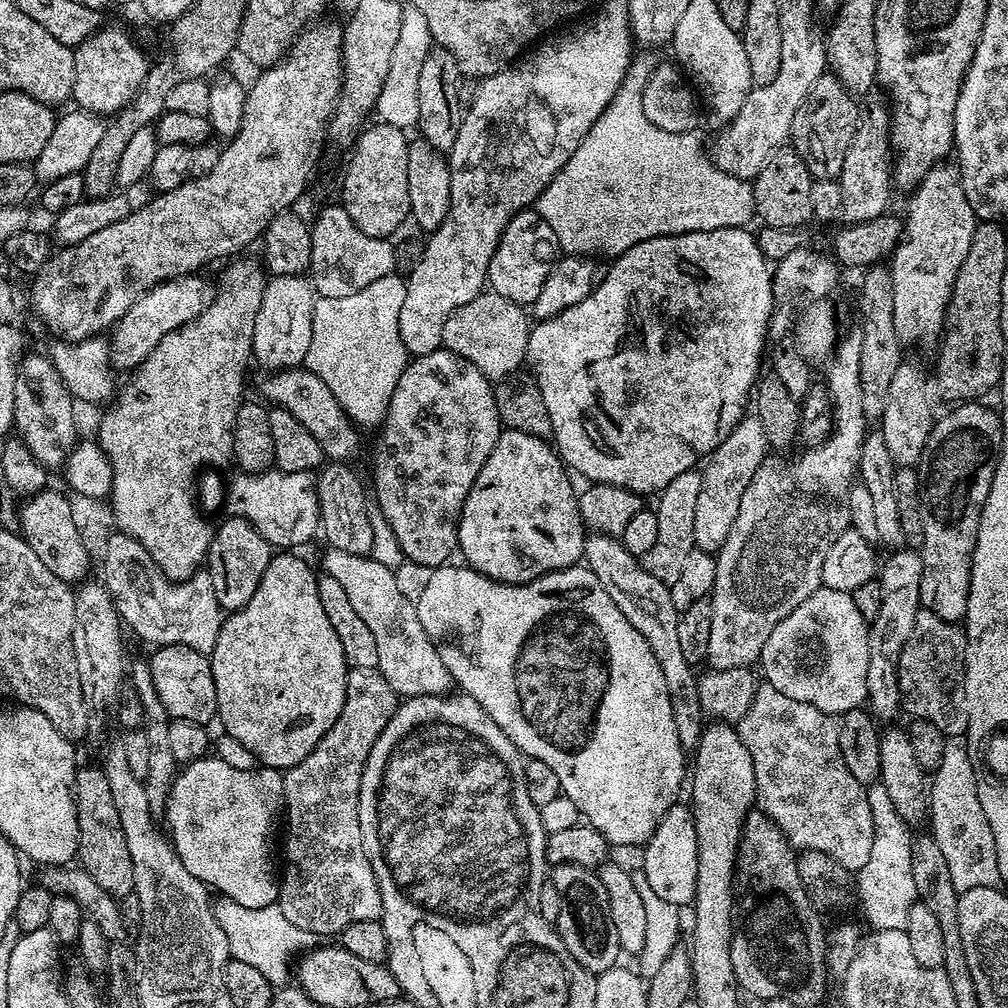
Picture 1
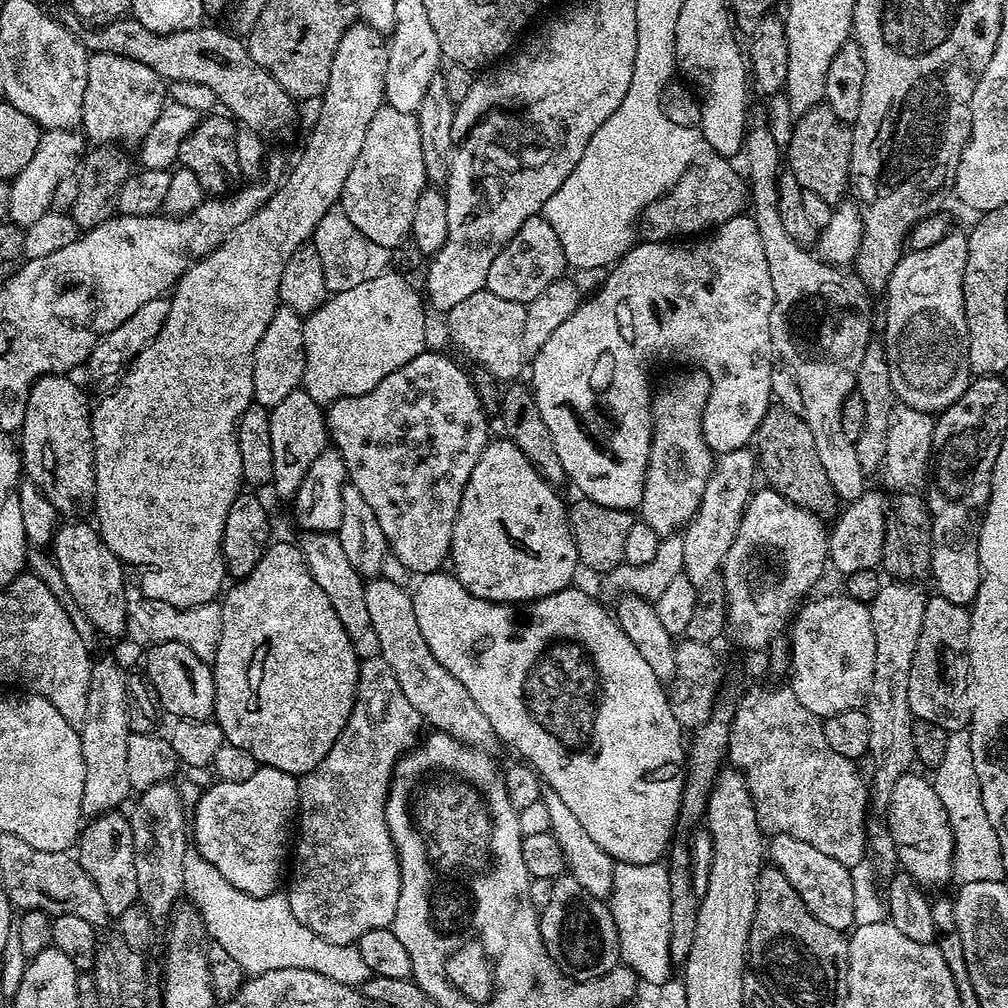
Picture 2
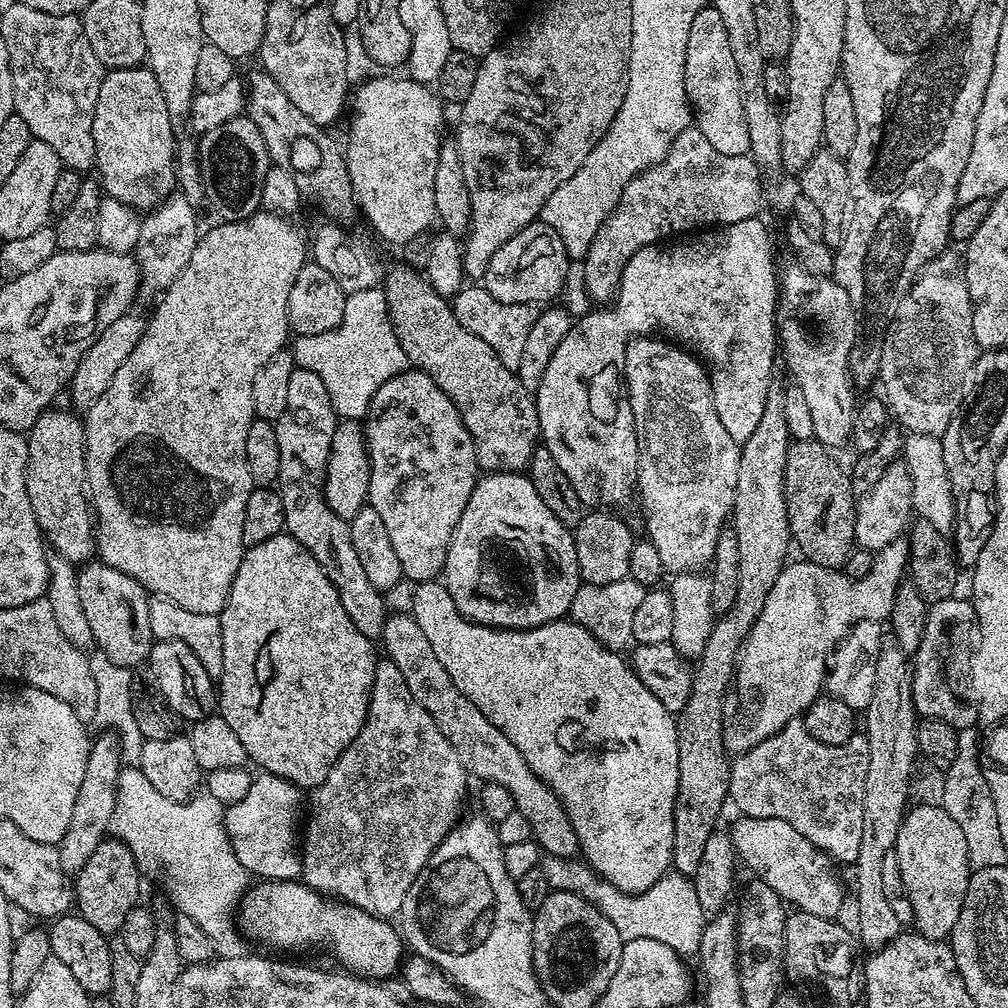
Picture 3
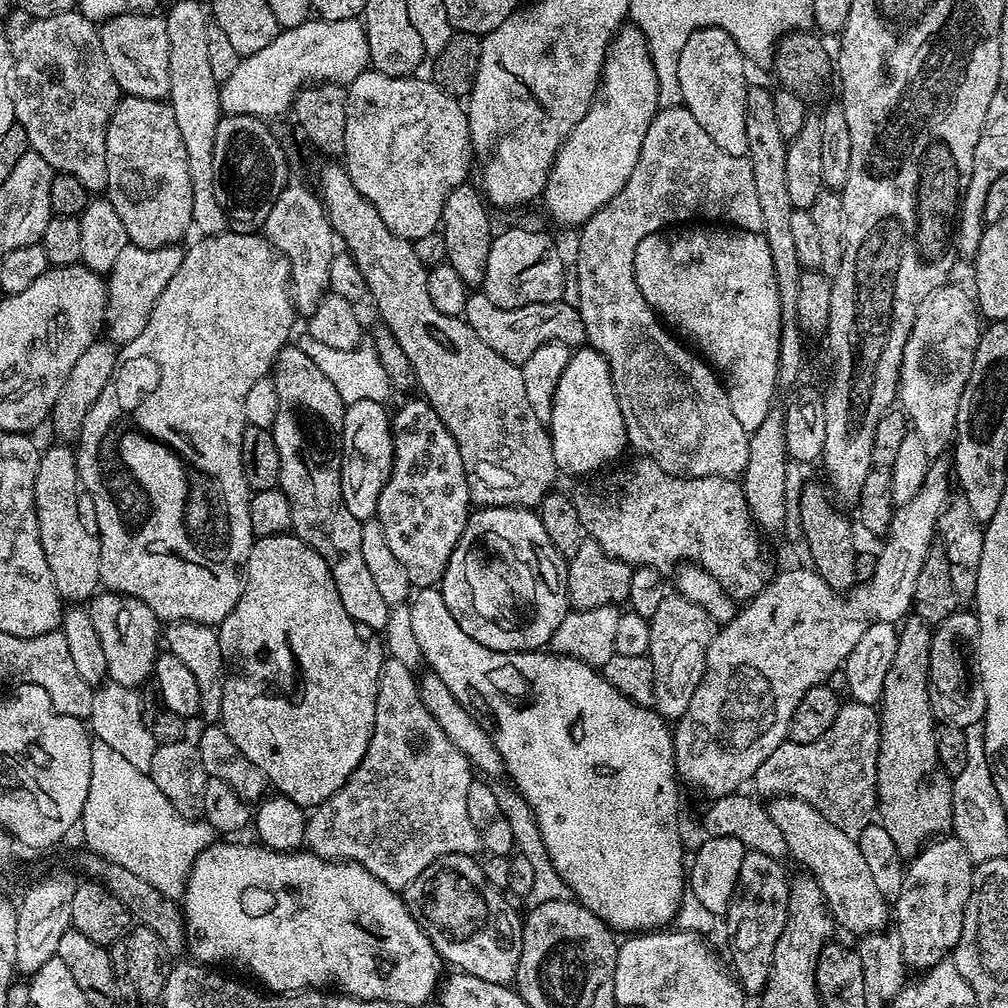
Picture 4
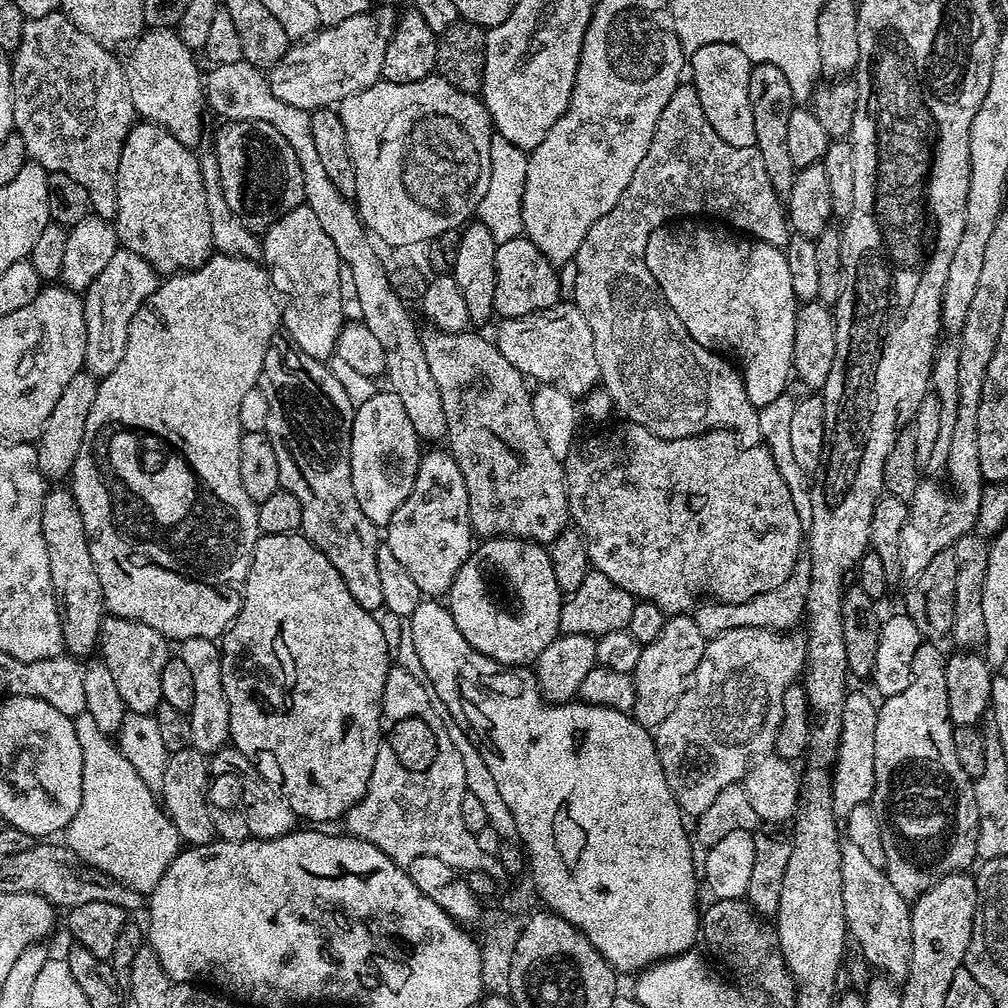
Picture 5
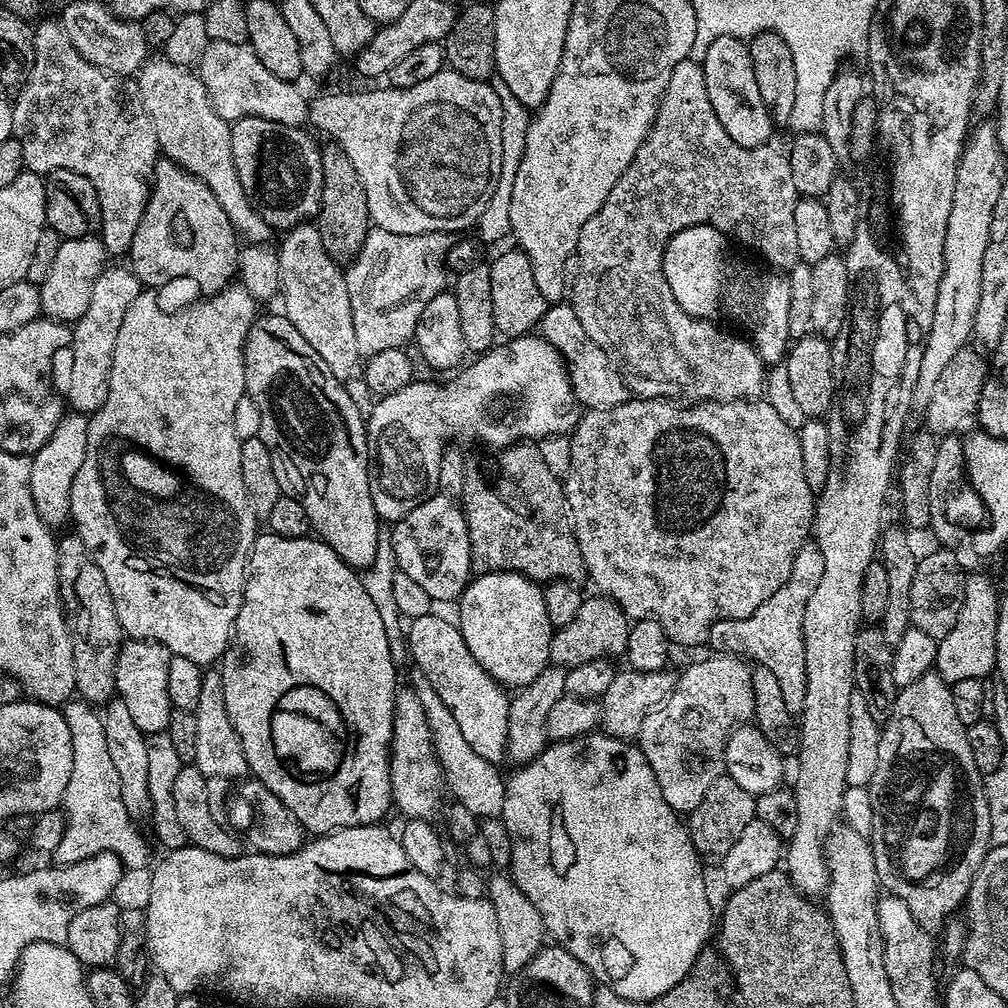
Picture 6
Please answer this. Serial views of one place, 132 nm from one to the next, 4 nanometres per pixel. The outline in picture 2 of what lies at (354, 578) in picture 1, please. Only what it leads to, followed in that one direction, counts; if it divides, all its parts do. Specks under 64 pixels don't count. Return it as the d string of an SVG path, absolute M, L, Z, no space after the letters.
M372 578L365 583L366 610L370 610L370 622L374 622L374 634L378 634L380 656L390 662L402 694L410 698L410 706L418 710L421 721L435 731L450 734L462 744L472 748L492 750L497 747L496 732L490 726L490 718L478 710L474 698L466 691L466 686L430 654L422 630L418 630L418 618L414 618L414 602L409 589L394 586L394 582L383 578Z

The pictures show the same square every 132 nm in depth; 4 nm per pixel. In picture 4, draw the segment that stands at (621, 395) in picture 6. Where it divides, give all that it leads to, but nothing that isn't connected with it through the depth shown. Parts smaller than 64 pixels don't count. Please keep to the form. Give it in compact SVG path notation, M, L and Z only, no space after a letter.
M476 290L468 297L462 319L468 323L470 330L474 330L474 334L478 334L478 338L482 338L482 342L486 342L486 346L490 346L490 350L502 354L502 358L512 364L523 364L534 350L538 350L538 346L551 340L576 346L585 339L580 309L564 304L561 299L521 308L503 308L494 306L483 290Z

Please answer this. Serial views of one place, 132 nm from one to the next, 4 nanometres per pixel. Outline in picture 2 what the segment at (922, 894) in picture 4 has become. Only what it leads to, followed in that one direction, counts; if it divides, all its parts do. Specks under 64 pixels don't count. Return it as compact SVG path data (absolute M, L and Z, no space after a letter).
M912 770L898 778L894 794L890 794L886 815L886 827L894 838L899 867L905 868L909 872L907 875L924 890L949 883L952 880L954 834L950 830L950 818L946 818L946 806L938 799L931 779L927 775L915 776Z

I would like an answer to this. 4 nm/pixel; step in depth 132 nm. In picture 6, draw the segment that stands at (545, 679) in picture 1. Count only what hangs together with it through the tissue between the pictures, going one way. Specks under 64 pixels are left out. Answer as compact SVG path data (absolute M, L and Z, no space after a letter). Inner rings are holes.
M439 614L414 618L407 625L406 639L411 663L416 663L415 671L421 672L430 686L438 690L438 698L442 698L442 702L446 702L446 710L454 714L454 722L458 722L466 742L470 742L478 754L489 758L503 757L508 747L509 693L505 685L474 662L474 654L470 654L470 646L466 646L459 627ZM593 730L587 736L549 743L529 764L517 767L515 771L512 777L507 777L504 785L504 801L499 819L504 821L510 834L510 875L518 890L522 890L522 894L526 894L530 902L534 902L538 914L542 914L545 933L561 948L574 954L574 958L578 958L578 962L586 966L590 975L609 984L614 994L637 1002L657 1000L688 977L688 971L709 943L708 935L711 932L713 935L714 912L712 916L708 888L704 885L703 874L700 873L702 857L692 845L685 821L672 811L666 798L662 798L662 790L658 786L658 778L654 778L650 762L646 762L642 750L635 743L619 740L617 736L605 736L603 731Z

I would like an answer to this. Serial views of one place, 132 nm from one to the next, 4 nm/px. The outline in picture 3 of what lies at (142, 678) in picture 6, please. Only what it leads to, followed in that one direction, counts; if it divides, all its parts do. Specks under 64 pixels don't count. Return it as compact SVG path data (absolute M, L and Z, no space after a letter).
M89 562L76 573L78 578L78 595L82 601L82 611L90 622L92 644L110 661L131 670L138 669L147 661L154 643L150 630L150 612L148 601L150 593L147 588L114 570L114 566L103 562Z

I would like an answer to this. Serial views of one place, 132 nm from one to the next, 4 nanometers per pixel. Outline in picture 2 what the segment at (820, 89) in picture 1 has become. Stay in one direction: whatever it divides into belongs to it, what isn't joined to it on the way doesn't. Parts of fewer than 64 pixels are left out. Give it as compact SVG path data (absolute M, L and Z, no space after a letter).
M823 102L815 104L806 114L800 116L792 128L792 137L786 140L786 168L798 178L801 188L826 198L833 206L845 199L850 188L852 171L852 129L843 124Z

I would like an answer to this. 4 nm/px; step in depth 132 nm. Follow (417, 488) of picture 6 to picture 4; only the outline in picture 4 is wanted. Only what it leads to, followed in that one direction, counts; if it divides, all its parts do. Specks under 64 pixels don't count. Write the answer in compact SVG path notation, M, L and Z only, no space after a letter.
M363 400L362 402L354 402L347 405L344 409L344 429L342 430L342 450L340 451L340 481L342 482L342 498L346 502L346 510L350 510L350 514L354 514L354 518L358 518L362 522L373 519L376 515L376 507L378 506L378 498L382 494L382 490L386 486L386 482L392 473L392 463L394 462L394 454L396 453L396 443L392 440L392 422L390 419L389 409L384 409L385 405L378 400Z

